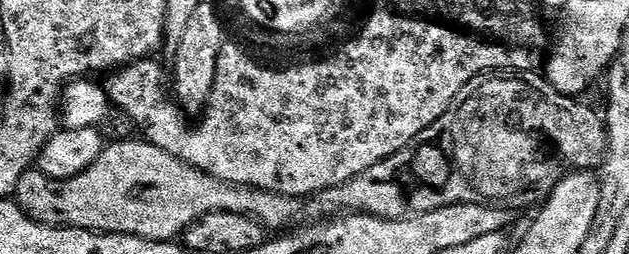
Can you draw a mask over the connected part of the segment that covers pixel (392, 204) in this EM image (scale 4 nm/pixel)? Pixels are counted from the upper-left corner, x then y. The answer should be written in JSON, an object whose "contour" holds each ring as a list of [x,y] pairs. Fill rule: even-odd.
{"contour":[[[511,71],[508,73],[486,73],[477,75],[467,85],[463,85],[463,89],[455,97],[455,101],[451,101],[449,111],[443,113],[443,117],[439,117],[439,121],[435,121],[427,129],[423,129],[423,133],[419,133],[411,142],[403,148],[399,153],[395,153],[391,157],[387,157],[383,161],[379,161],[379,165],[371,165],[371,169],[364,171],[362,175],[356,175],[351,181],[347,181],[343,185],[335,185],[331,189],[323,189],[318,195],[312,196],[308,200],[309,207],[317,214],[317,217],[324,216],[326,213],[360,213],[363,215],[374,215],[380,219],[406,219],[412,215],[422,215],[423,213],[431,213],[435,209],[443,209],[447,205],[459,205],[460,203],[485,203],[489,207],[493,207],[493,171],[499,161],[499,155],[507,155],[505,159],[501,159],[501,175],[503,175],[503,191],[505,195],[515,193],[519,197],[523,197],[523,209],[529,209],[534,203],[540,204],[549,198],[551,192],[556,189],[557,184],[570,173],[589,173],[594,169],[600,168],[605,162],[605,153],[609,149],[609,133],[605,129],[604,118],[600,114],[597,115],[589,107],[583,104],[572,95],[564,95],[559,89],[555,89],[549,84],[548,78],[537,76],[537,73],[528,71]]]}

